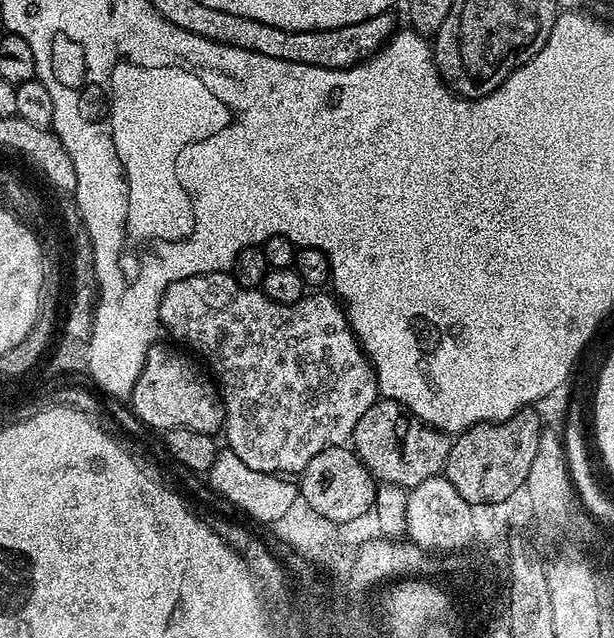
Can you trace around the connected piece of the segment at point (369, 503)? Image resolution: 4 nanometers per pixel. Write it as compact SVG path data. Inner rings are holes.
M348 446L328 447L316 454L307 463L298 478L299 495L310 503L312 509L320 516L325 523L346 524L360 519L364 514L371 513L376 503L376 489L378 482L371 471L361 462L360 457Z

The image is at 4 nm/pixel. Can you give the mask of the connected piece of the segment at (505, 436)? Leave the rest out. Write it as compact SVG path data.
M525 407L523 412L514 414L508 420L476 424L452 440L446 475L467 504L502 502L526 482L534 456L538 454L542 431L536 411L535 407Z

